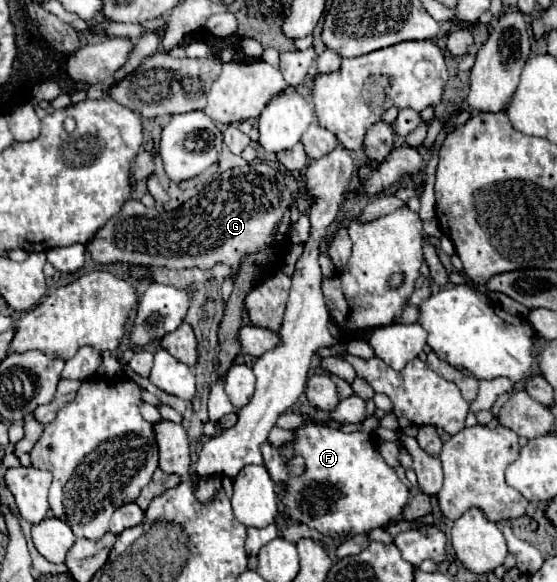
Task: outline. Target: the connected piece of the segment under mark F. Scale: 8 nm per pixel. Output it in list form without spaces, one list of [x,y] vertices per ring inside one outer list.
[[[317,424],[297,428],[295,432],[297,432],[295,442],[285,444],[283,452],[287,456],[301,454],[305,458],[305,474],[301,474],[299,478],[293,478],[287,484],[287,490],[279,494],[279,500],[285,506],[285,510],[281,510],[281,516],[299,520],[325,536],[341,538],[341,536],[355,536],[359,532],[369,532],[373,528],[383,528],[401,514],[403,506],[409,500],[409,488],[399,480],[393,468],[387,466],[371,434],[363,434],[359,430],[347,434],[337,428],[317,426]]]

